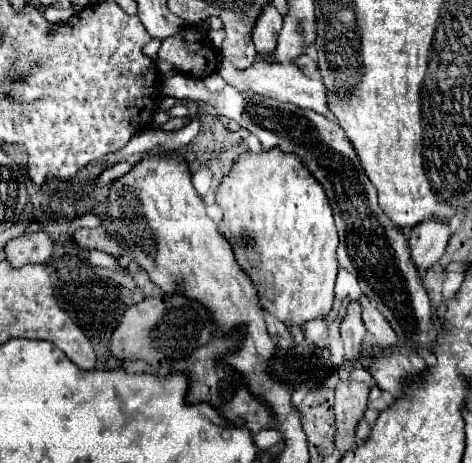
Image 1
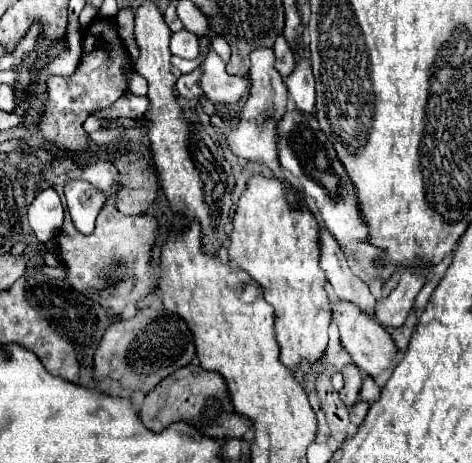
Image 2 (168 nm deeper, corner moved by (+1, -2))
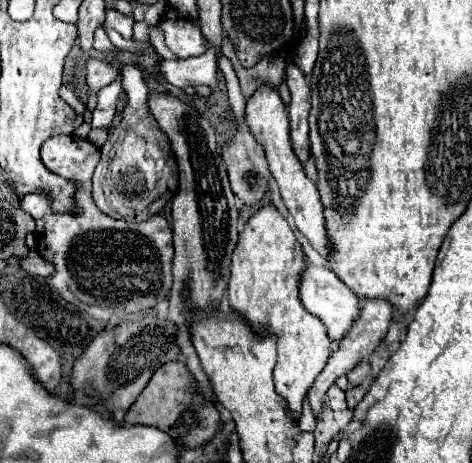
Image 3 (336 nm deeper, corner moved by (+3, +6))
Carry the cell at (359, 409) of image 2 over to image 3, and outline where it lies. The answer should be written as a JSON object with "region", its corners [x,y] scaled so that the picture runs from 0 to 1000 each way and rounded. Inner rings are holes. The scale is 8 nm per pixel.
{"region":[[[742,834],[737,842],[733,842],[733,860],[737,860],[737,881],[746,886],[767,860],[771,860],[771,851],[775,851],[775,842],[771,842],[771,834]]]}

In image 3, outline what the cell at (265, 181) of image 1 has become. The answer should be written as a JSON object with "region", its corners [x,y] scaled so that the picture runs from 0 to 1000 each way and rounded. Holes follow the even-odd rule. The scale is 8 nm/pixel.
{"region":[[[581,441],[547,449],[504,510],[504,527],[487,570],[487,661],[534,695],[538,713],[576,717],[589,726],[589,782],[581,795],[581,829],[593,855],[614,873],[619,898],[631,907],[640,860],[665,829],[669,812],[695,782],[699,730],[686,695],[661,683],[636,648],[636,605],[653,575],[640,527],[627,518],[610,475]]]}

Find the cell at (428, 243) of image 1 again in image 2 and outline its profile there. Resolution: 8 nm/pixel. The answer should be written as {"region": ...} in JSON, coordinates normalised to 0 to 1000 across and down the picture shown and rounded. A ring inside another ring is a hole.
{"region":[[[860,579],[835,587],[809,618],[809,635],[797,648],[792,683],[814,708],[847,708],[877,661],[877,644],[907,600],[903,583],[864,587]]]}

